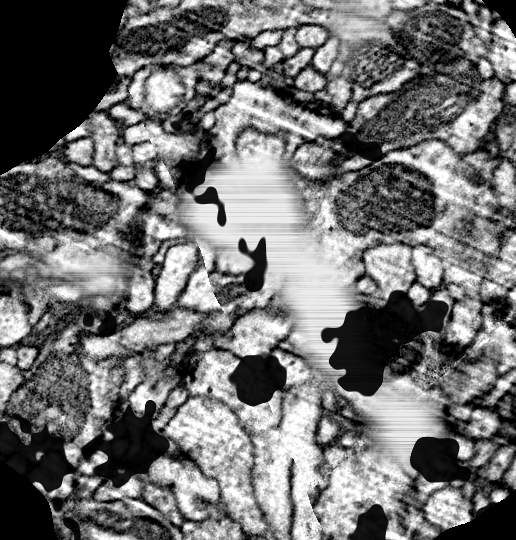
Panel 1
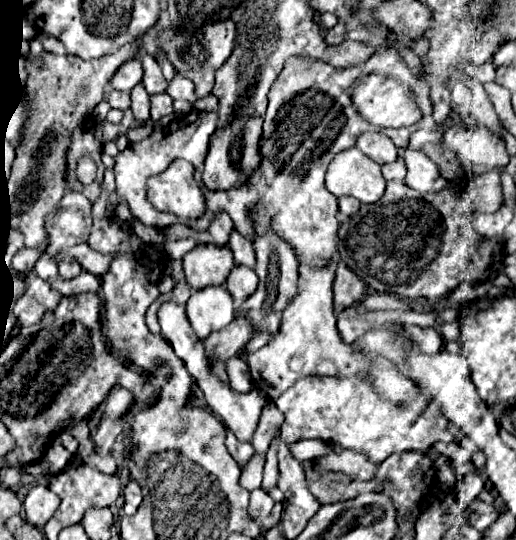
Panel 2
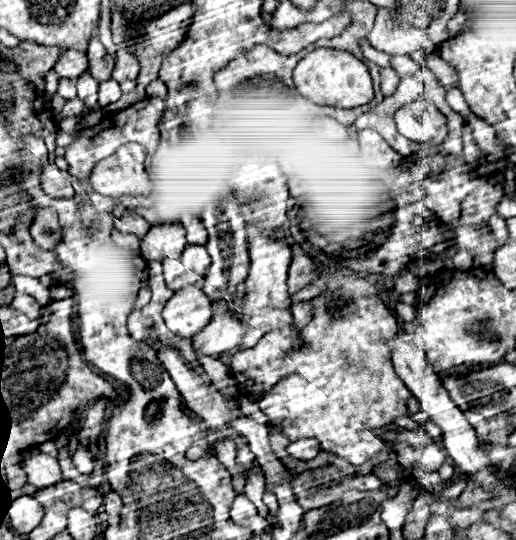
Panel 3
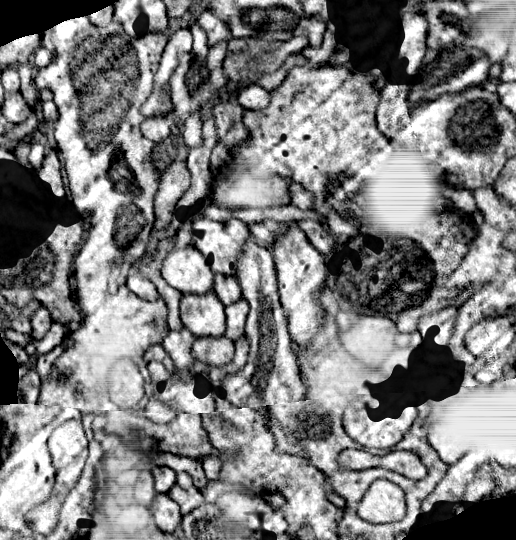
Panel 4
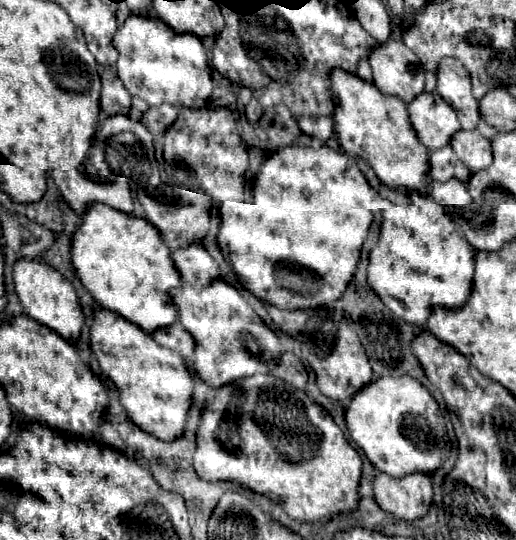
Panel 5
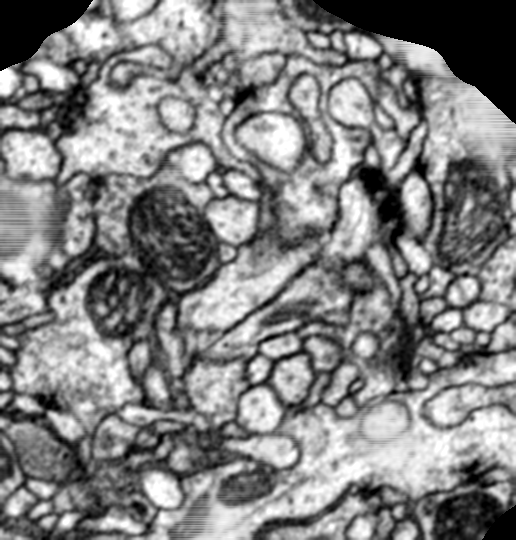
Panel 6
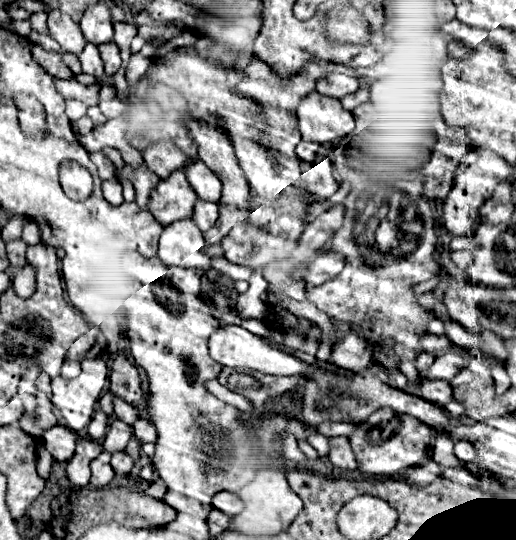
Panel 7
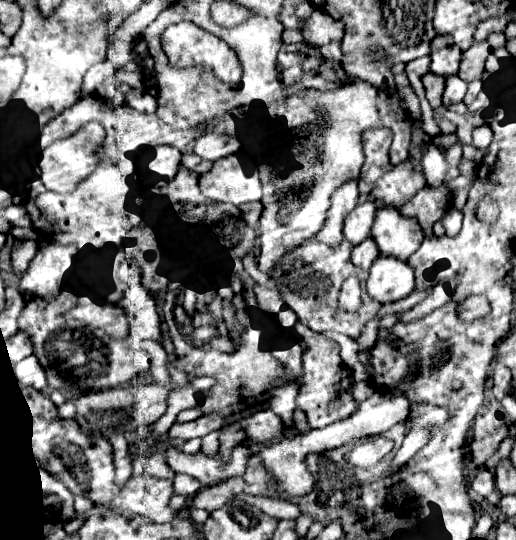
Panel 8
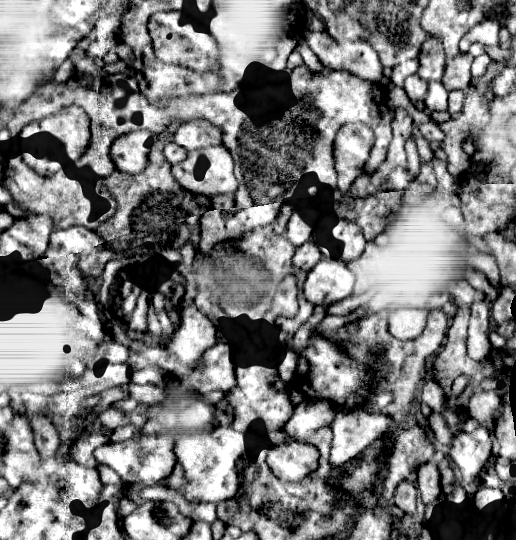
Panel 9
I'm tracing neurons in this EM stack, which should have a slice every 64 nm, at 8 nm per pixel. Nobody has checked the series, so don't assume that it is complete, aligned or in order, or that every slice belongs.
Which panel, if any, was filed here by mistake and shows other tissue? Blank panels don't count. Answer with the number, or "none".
5

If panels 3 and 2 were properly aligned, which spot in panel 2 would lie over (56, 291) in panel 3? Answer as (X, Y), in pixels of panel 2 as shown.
(77, 282)

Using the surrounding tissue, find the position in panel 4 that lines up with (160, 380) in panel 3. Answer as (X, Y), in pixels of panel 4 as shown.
(139, 211)

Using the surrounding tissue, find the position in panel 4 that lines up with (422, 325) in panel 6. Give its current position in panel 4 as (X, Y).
(152, 463)

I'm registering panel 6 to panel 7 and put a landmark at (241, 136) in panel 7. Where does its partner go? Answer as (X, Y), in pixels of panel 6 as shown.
(284, 286)

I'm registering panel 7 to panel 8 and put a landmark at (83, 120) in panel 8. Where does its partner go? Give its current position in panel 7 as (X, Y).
(462, 39)

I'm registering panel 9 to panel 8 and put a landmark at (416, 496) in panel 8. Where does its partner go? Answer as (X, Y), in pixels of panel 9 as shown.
(337, 505)

